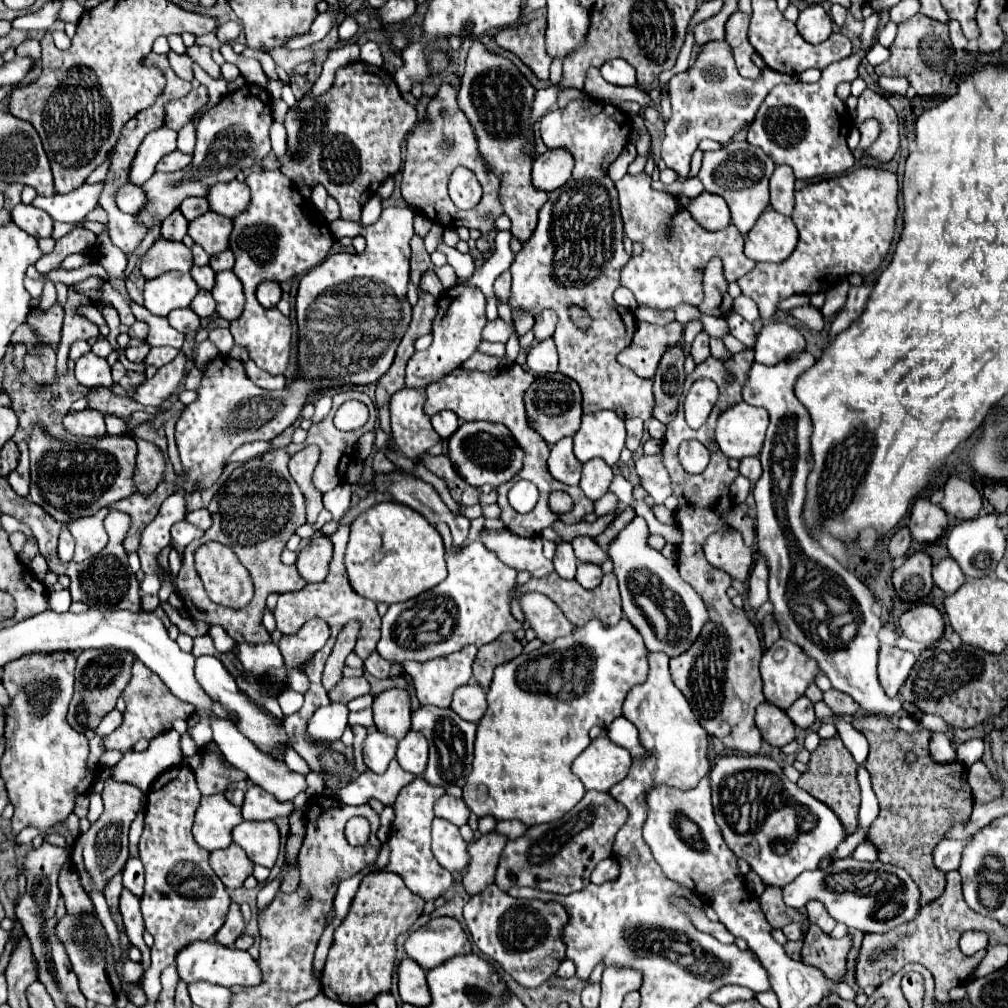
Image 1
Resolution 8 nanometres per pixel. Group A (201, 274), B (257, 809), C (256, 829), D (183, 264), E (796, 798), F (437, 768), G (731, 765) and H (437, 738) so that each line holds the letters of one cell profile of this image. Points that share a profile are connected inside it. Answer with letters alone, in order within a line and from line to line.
A
B
C
D
E G
F H

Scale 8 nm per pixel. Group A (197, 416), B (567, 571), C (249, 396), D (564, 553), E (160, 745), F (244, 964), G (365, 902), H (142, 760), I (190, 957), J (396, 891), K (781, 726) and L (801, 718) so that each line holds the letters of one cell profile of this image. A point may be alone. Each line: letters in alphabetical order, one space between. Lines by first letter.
A C
B D
E H
F I
G J
K
L

